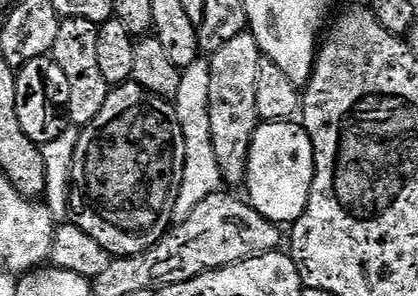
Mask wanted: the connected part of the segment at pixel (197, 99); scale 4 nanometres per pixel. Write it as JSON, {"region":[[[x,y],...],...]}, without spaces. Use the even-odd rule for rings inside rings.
{"region":[[[208,70],[194,77],[191,84],[190,81],[184,80],[174,99],[186,144],[184,181],[181,183],[180,198],[177,199],[176,210],[173,214],[175,225],[186,222],[203,200],[219,191],[221,187],[219,184],[222,184],[223,181],[223,173],[217,163],[217,149],[212,144],[212,124],[210,122],[212,112],[209,108],[211,80],[212,74]]]}

